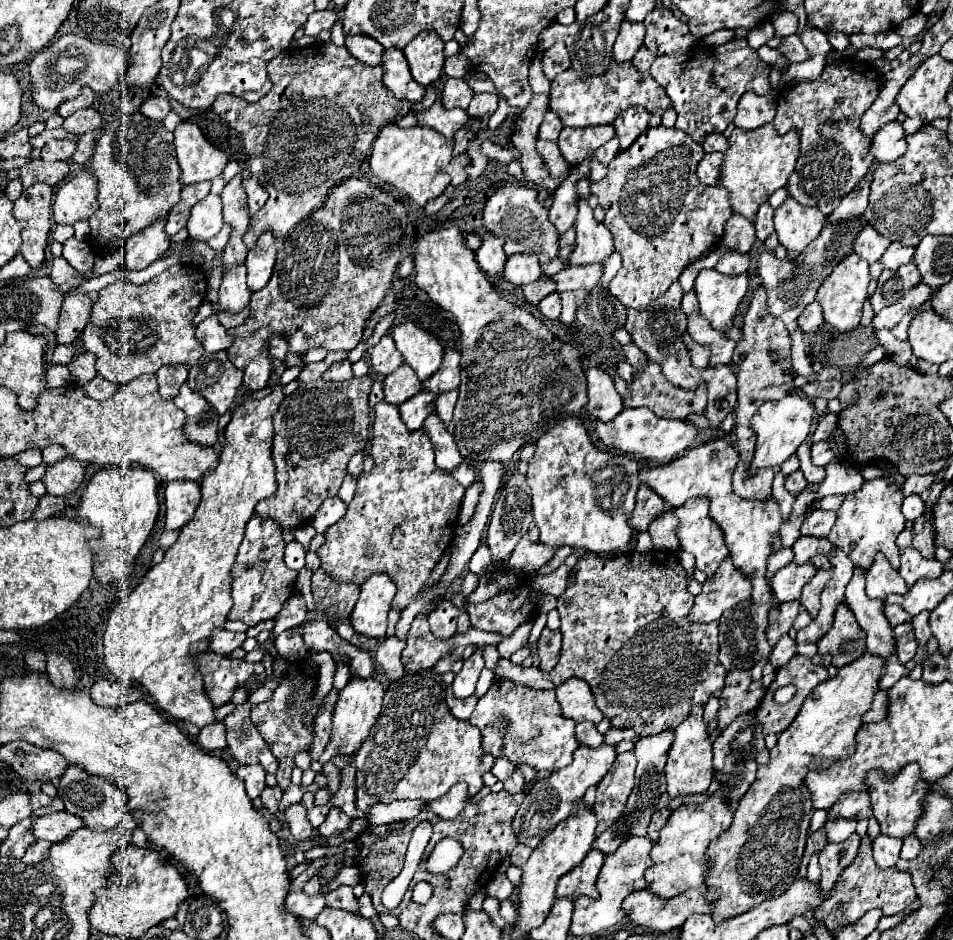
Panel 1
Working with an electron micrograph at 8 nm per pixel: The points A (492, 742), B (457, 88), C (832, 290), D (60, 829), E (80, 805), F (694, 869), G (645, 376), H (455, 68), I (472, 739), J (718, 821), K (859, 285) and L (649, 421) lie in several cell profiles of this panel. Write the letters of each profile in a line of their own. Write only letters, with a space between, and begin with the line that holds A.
A
B
C K
D
E
F J
G
H
I
L

